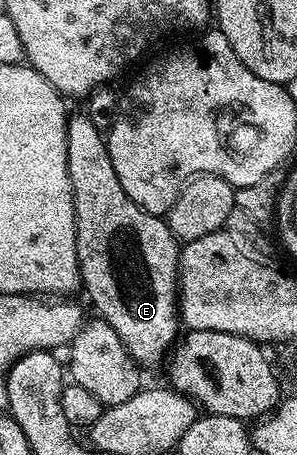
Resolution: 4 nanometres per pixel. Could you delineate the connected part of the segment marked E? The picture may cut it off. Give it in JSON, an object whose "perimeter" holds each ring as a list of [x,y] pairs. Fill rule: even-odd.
{"perimeter":[[[85,114],[71,115],[66,122],[68,146],[68,174],[74,195],[74,225],[78,251],[78,275],[86,296],[94,303],[101,319],[116,330],[120,342],[139,365],[158,364],[173,349],[179,339],[178,319],[178,257],[180,241],[161,215],[145,212],[132,198],[128,198],[126,185],[116,178],[110,152],[106,149],[103,129],[97,128]]]}

